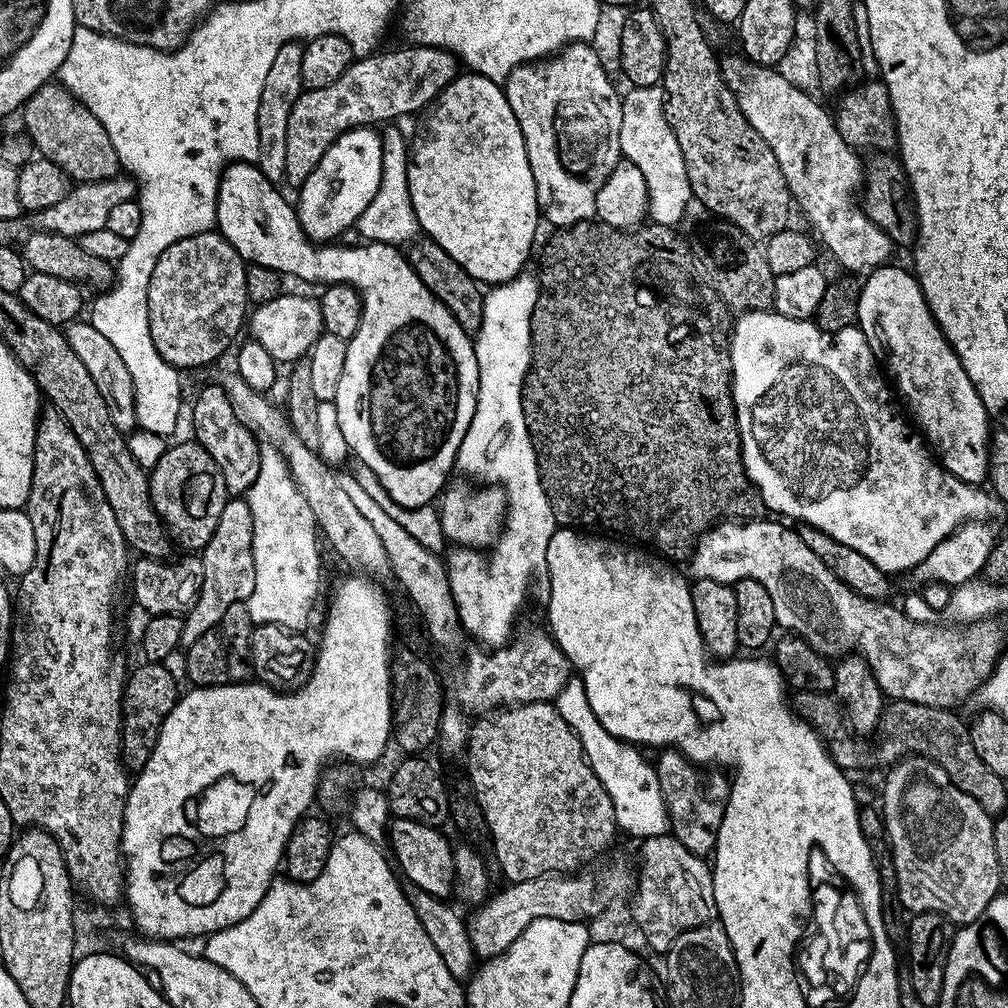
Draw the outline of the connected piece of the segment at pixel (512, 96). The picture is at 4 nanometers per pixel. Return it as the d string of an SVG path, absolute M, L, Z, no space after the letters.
M577 42L545 59L522 64L502 84L510 110L522 126L540 215L557 229L595 217L598 189L622 158L622 96L592 46Z

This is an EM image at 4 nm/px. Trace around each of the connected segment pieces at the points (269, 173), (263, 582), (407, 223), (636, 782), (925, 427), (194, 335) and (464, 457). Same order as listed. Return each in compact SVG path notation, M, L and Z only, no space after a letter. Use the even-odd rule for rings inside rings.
M303 43L282 46L266 74L262 98L258 98L258 158L255 165L267 180L273 182L283 181L286 174L286 126L290 123L290 110L294 110L294 102L298 102L301 92L305 91L302 82L303 53Z
M264 446L260 449L260 469L254 486L246 493L250 514L254 518L254 590L246 601L250 618L257 624L277 624L293 630L307 629L312 607L316 604L316 591L320 588L320 552L316 549L318 529L306 498L292 481L288 463L277 448Z
M396 126L385 127L382 139L384 142L382 178L378 186L378 194L374 194L374 202L370 202L370 206L366 206L366 210L362 210L355 226L365 241L404 246L417 239L418 236L418 225L414 206L410 202L410 186L408 185L408 148L406 140L404 144L403 134L396 129Z
M569 675L566 686L554 703L562 718L566 718L566 722L574 730L574 734L578 734L582 750L594 774L598 774L598 782L606 786L606 794L610 794L610 802L614 806L617 829L638 837L638 840L667 835L670 830L668 811L655 767L643 756L645 753L639 747L614 738L602 727L598 718L594 718L594 710L590 710L590 702L586 698L584 683L580 681L579 675Z
M889 262L867 273L860 290L858 327L861 332L867 334L869 344L879 345L879 340L884 343L884 348L888 351L889 369L887 368L887 371L889 373L892 371L896 375L895 391L901 401L904 399L912 407L917 420L915 423L923 439L930 445L937 461L943 464L947 472L954 474L962 482L977 486L983 485L988 475L988 438L990 435L990 427L988 428L990 417L986 406L974 382L970 382L958 354L954 354L950 342L942 334L915 275L907 267L904 267L905 269L895 268L894 265L895 263Z
M216 230L182 238L182 242L174 242L174 246L167 248L162 258L158 258L154 274L150 274L148 291L150 338L154 338L154 350L158 350L167 364L173 364L177 370L200 368L203 364L214 363L228 347L233 347L232 339L239 334L243 324L245 327L250 312L246 274L245 260Z
M521 274L512 280L507 280L504 284L497 284L489 287L484 292L484 313L482 314L482 326L480 331L474 337L474 347L476 350L476 361L480 367L480 385L478 386L478 398L476 399L476 409L474 410L474 418L470 422L470 426L466 430L466 438L462 438L462 446L458 446L458 454L456 455L455 471L465 472L467 479L472 482L479 482L484 486L499 486L506 490L508 498L508 511L506 513L506 527L501 531L499 540L496 541L491 549L492 557L487 560L485 553L480 550L471 548L457 547L456 552L449 551L446 556L448 566L448 577L450 578L450 594L454 594L454 602L458 610L458 618L460 625L464 627L465 633L469 637L472 636L476 640L481 640L481 645L487 646L489 649L495 650L501 646L507 645L508 641L513 639L512 623L516 620L516 615L520 612L520 607L524 604L524 595L528 592L528 587L532 584L532 579L536 575L547 573L546 566L546 546L550 546L550 538L555 534L558 527L556 523L556 512L550 506L550 502L546 498L546 490L542 490L542 482L540 481L540 471L538 470L538 462L536 461L536 451L532 445L532 439L528 433L526 426L526 418L524 417L524 380L528 377L528 365L532 362L532 311L536 305L536 300L540 296L540 285L535 275Z

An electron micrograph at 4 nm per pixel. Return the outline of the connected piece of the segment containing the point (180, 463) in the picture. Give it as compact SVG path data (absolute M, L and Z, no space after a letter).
M195 442L172 444L150 470L148 485L154 510L160 515L173 541L179 547L181 544L188 548L184 550L203 550L210 542L222 518L222 510L230 499L222 470L218 470L214 458L210 458L203 446Z

